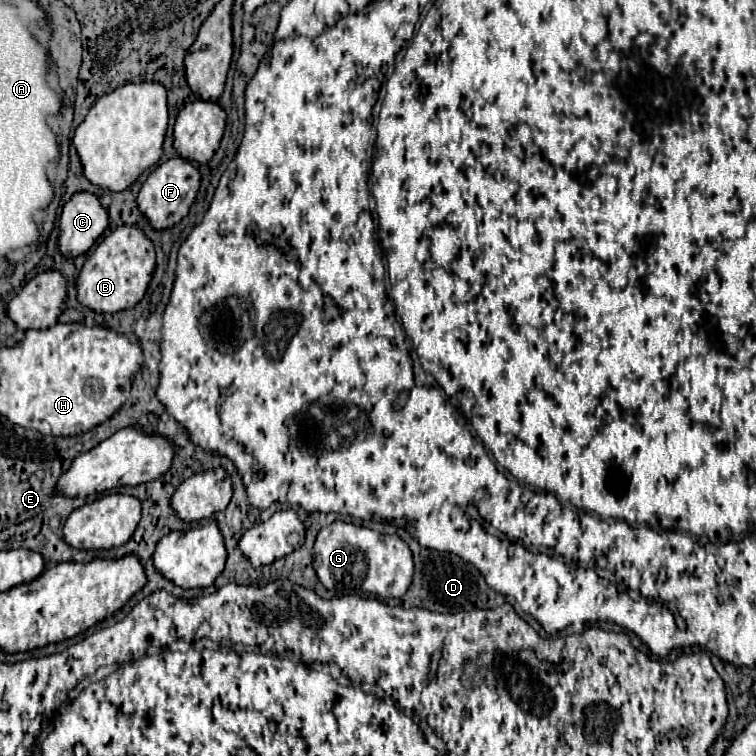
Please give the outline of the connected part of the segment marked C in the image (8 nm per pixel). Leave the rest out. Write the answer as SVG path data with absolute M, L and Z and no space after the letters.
M87 192L75 194L59 216L61 234L57 240L59 254L63 258L75 258L85 254L93 242L107 228L107 210L101 208L99 198Z

